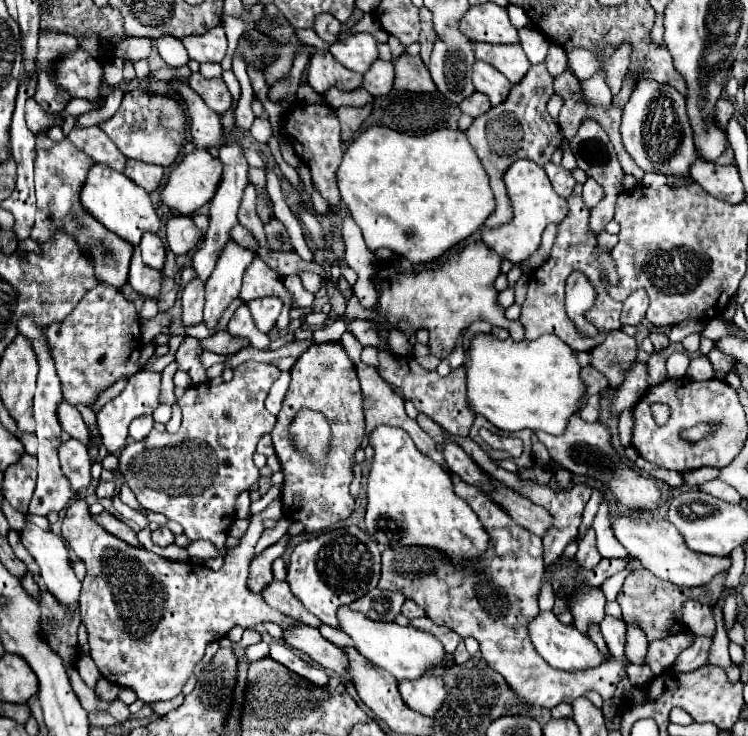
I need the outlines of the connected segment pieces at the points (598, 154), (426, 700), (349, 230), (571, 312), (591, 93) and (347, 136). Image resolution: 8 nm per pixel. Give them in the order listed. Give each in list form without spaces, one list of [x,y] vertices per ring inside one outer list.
[[[585,119],[569,145],[571,145],[571,153],[577,159],[577,167],[583,169],[591,179],[595,179],[605,189],[605,199],[597,207],[591,209],[591,229],[593,229],[593,233],[599,233],[613,219],[613,207],[615,207],[615,201],[617,201],[619,193],[623,191],[621,189],[621,179],[625,177],[625,173],[623,173],[623,169],[621,169],[621,165],[617,161],[615,149],[611,145],[607,133],[601,129],[601,125],[597,121]]]
[[[425,673],[415,681],[401,681],[399,691],[405,705],[425,717],[435,717],[435,713],[445,705],[447,699],[443,679],[433,677],[431,673]]]
[[[349,213],[343,217],[343,239],[345,239],[346,263],[357,273],[355,293],[359,297],[359,303],[365,309],[373,309],[377,305],[377,291],[373,285],[373,277],[377,275],[379,263],[377,257],[367,249],[361,229],[355,225]]]
[[[573,273],[567,279],[565,301],[567,301],[567,317],[575,323],[575,327],[583,334],[583,337],[597,336],[597,329],[585,319],[585,311],[591,309],[595,301],[595,289],[581,273]]]
[[[597,73],[595,77],[583,81],[583,95],[591,105],[601,105],[601,107],[607,107],[609,101],[613,99],[603,73]]]
[[[365,105],[365,107],[339,107],[335,113],[341,121],[341,141],[345,143],[345,141],[353,139],[353,135],[361,127],[361,123],[369,117],[371,105]]]

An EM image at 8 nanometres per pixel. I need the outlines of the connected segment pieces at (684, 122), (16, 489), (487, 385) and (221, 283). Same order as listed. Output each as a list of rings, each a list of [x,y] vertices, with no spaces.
[[[639,81],[623,109],[621,137],[631,159],[651,173],[689,177],[689,167],[699,157],[693,145],[691,125],[685,113],[685,97],[669,85],[657,81]]]
[[[23,455],[17,463],[5,469],[3,479],[3,495],[5,499],[21,513],[27,513],[31,493],[37,481],[37,459],[31,455]]]
[[[491,333],[477,335],[471,341],[471,349],[465,361],[467,371],[467,397],[477,415],[489,419],[501,431],[545,431],[551,435],[561,435],[567,429],[567,421],[571,415],[579,413],[581,399],[585,397],[585,383],[581,381],[581,367],[577,357],[569,345],[565,345],[559,337],[545,335],[533,341],[513,341],[511,337],[505,341],[495,339]]]
[[[229,239],[225,251],[221,251],[215,269],[205,283],[205,323],[209,327],[217,325],[221,313],[239,295],[243,271],[253,257],[255,253],[251,249],[241,247],[233,239]]]

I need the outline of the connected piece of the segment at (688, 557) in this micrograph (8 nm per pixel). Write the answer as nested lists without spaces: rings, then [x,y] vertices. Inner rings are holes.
[[[613,517],[611,521],[613,533],[617,541],[627,549],[629,557],[637,559],[645,569],[649,569],[655,577],[669,581],[679,587],[701,587],[707,585],[717,573],[723,573],[731,567],[731,557],[711,557],[711,555],[701,555],[693,553],[687,545],[681,533],[669,523],[669,521],[645,521],[643,517],[639,519],[629,519],[629,517]]]

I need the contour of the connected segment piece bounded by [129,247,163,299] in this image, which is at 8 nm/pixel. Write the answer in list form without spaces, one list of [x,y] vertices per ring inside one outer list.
[[[135,247],[135,253],[131,257],[131,269],[129,269],[129,285],[143,297],[157,299],[161,291],[161,281],[163,281],[163,273],[147,267],[141,259],[139,249]]]

